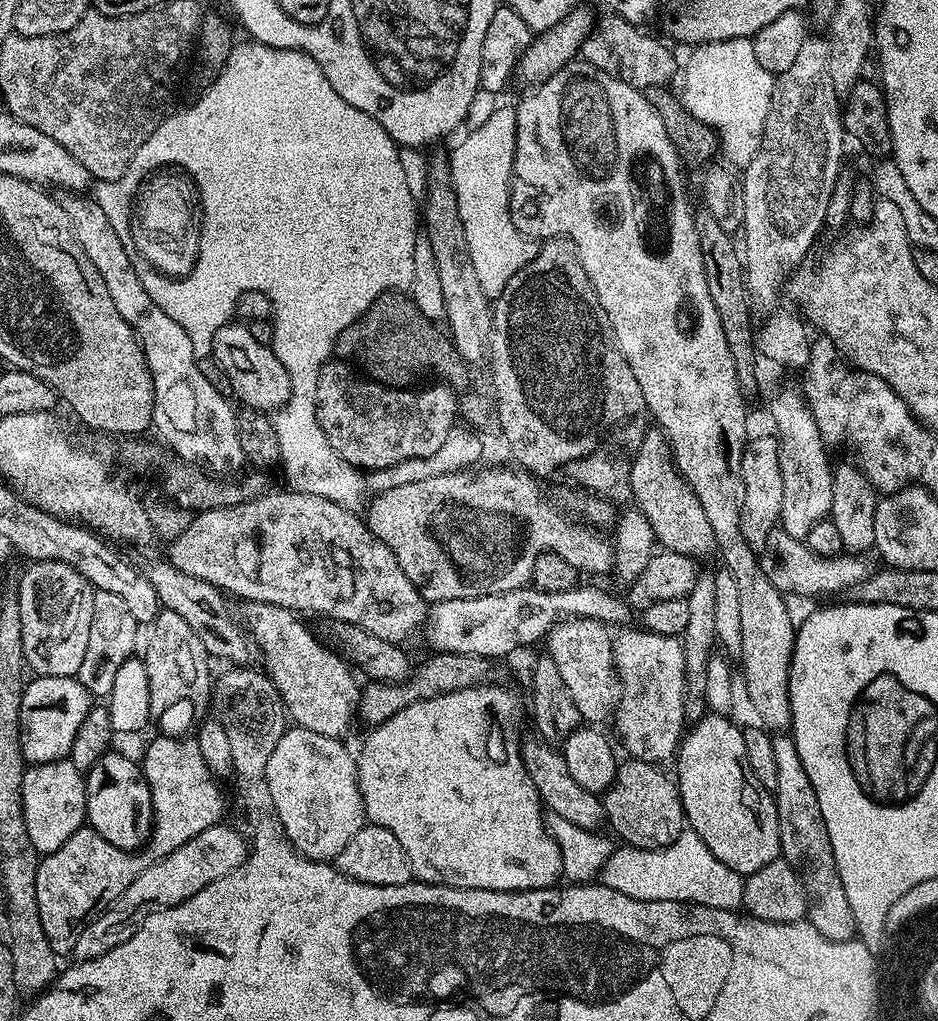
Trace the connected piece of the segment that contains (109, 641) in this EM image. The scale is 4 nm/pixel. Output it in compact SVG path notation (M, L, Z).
M93 591L92 597L94 614L90 614L90 639L82 666L78 666L75 677L82 682L82 686L86 686L93 698L107 698L114 686L114 674L118 674L118 666L133 659L138 625L134 614L130 614L130 610L122 603L122 598L98 591Z

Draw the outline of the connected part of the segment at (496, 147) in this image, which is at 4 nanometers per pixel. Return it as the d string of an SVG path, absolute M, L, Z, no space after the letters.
M498 106L489 119L478 130L467 133L465 140L450 152L452 166L452 185L458 200L458 214L462 218L462 230L466 230L466 246L470 246L470 258L474 261L474 274L482 282L482 290L495 298L502 294L506 282L518 274L535 258L537 241L524 236L518 231L510 230L510 213L508 197L505 195L512 178L512 159L516 153L516 110L515 107Z

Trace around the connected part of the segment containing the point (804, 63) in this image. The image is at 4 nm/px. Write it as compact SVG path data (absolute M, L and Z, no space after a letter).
M805 35L798 55L790 70L779 73L772 86L772 101L766 114L766 126L758 154L742 172L742 199L746 205L746 218L742 229L742 259L744 280L751 303L758 309L768 308L780 296L788 274L795 270L816 240L820 228L825 227L826 210L830 206L832 191L842 175L840 163L844 160L846 133L841 120L842 100L836 95L834 82L830 82L830 50L823 35Z

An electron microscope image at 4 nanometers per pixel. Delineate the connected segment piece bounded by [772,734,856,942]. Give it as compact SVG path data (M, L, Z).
M773 735L772 742L775 765L778 766L774 799L780 827L780 851L788 865L799 872L804 883L808 903L807 923L812 924L818 934L834 942L851 940L856 936L854 913L850 911L850 901L846 899L846 890L842 890L842 882L838 878L830 834L826 830L826 822L822 822L822 806L818 806L818 794L814 794L814 786L810 786L810 778L806 778L798 746L792 741L791 735Z

